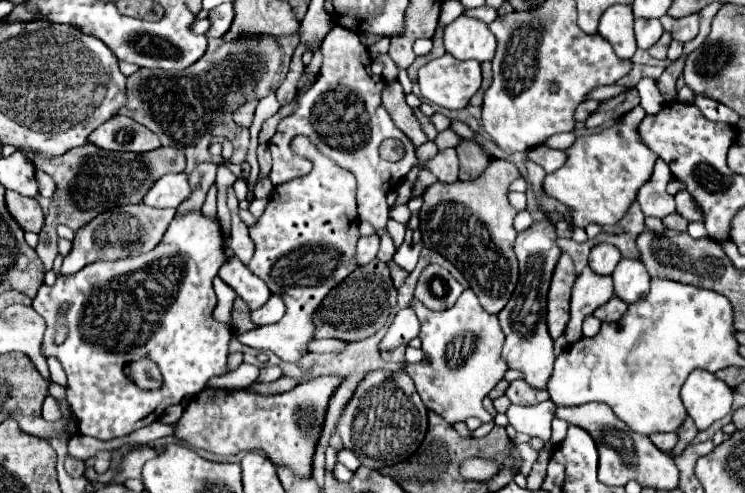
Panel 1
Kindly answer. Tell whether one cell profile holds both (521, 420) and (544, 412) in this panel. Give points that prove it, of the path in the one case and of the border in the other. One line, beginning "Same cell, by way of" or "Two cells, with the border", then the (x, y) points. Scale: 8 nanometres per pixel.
Same cell, by way of (532, 419)

